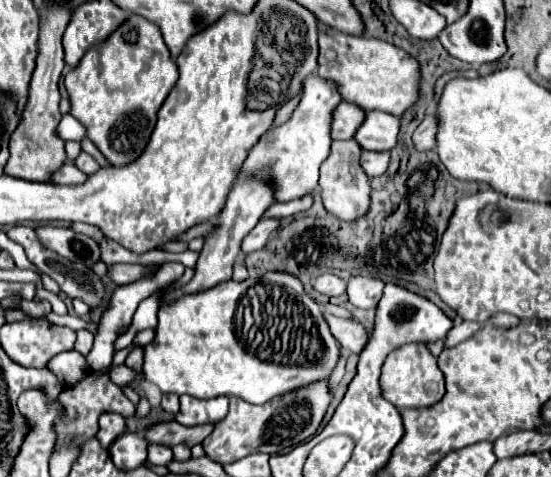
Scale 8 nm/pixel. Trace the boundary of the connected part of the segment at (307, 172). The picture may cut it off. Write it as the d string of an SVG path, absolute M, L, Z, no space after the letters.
M315 72L307 78L301 102L293 110L293 116L283 124L269 128L261 140L247 152L247 158L237 174L239 178L257 178L273 186L275 202L289 202L303 198L317 188L319 166L329 156L331 146L331 118L335 106L341 102L337 86L321 80Z

